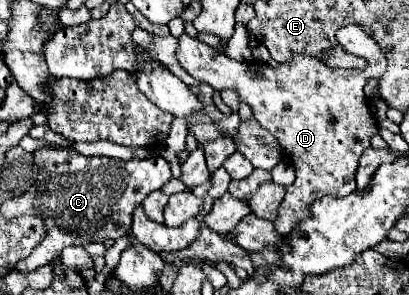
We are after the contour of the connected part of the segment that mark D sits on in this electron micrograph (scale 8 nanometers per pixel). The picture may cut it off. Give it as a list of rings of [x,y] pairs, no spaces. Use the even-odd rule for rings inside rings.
[[[357,24],[343,26],[345,40],[365,40],[367,42],[367,58],[369,58],[369,70],[341,70],[341,68],[327,68],[323,66],[315,56],[307,54],[295,54],[293,60],[279,64],[277,68],[271,68],[263,62],[237,62],[227,58],[225,54],[215,54],[215,50],[209,44],[203,44],[199,38],[181,34],[179,36],[179,48],[177,48],[177,60],[179,64],[197,80],[207,82],[217,92],[223,88],[233,88],[239,92],[241,102],[247,102],[253,110],[253,116],[259,120],[263,128],[267,128],[279,142],[285,152],[285,156],[295,164],[297,178],[291,186],[287,186],[287,194],[279,206],[279,216],[275,220],[275,228],[279,234],[287,236],[303,218],[309,216],[311,202],[323,198],[323,196],[347,196],[353,190],[353,176],[357,172],[359,156],[369,148],[371,136],[377,134],[379,122],[375,120],[369,100],[363,94],[363,86],[369,78],[377,78],[387,68],[387,58],[381,54],[379,44],[365,34],[365,30]]]

